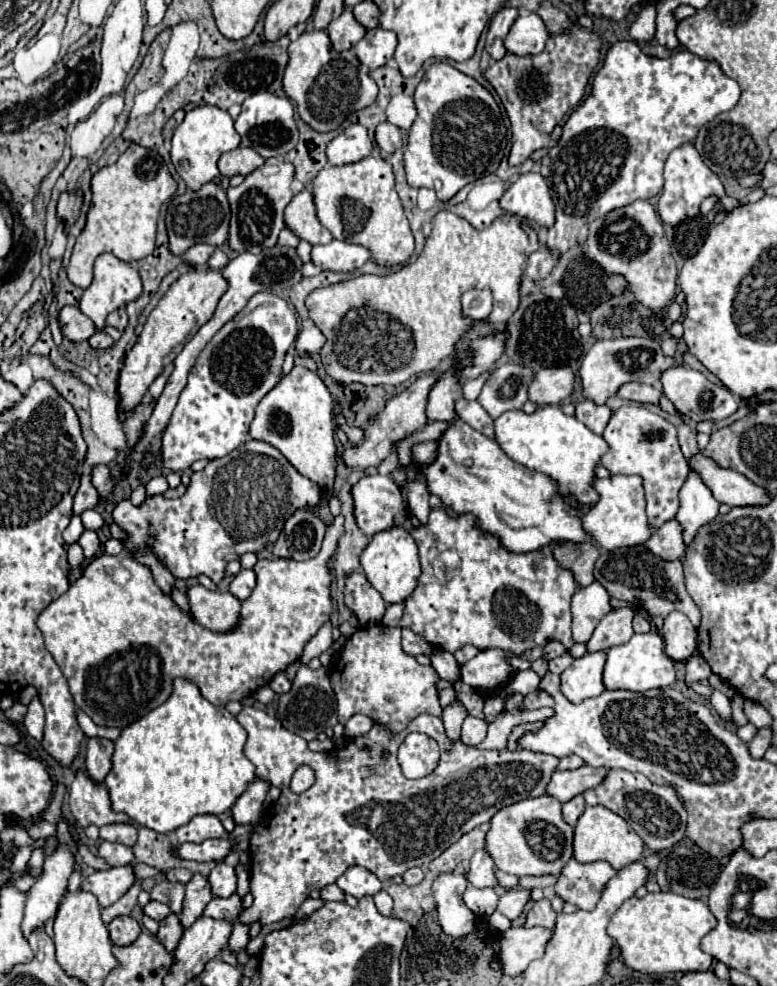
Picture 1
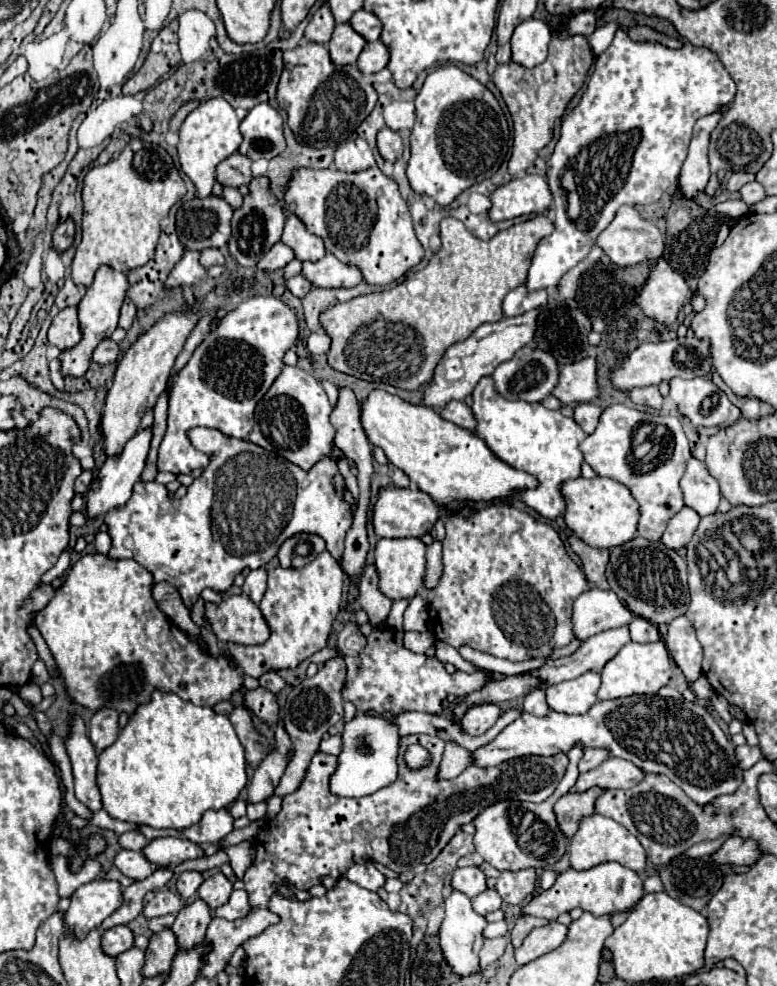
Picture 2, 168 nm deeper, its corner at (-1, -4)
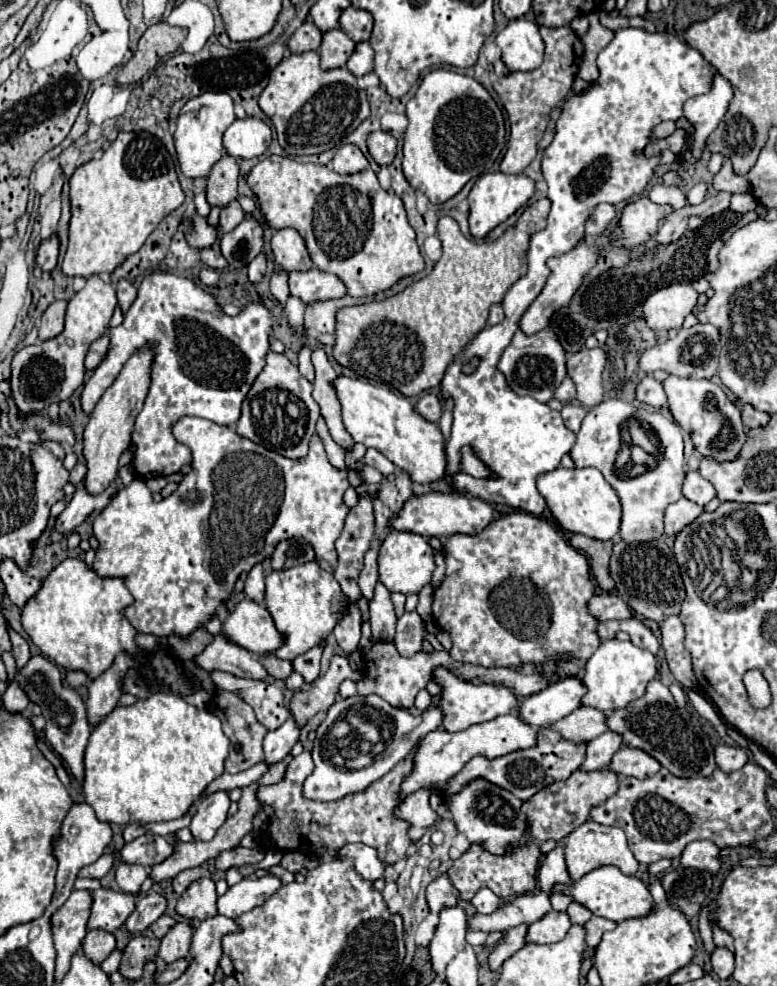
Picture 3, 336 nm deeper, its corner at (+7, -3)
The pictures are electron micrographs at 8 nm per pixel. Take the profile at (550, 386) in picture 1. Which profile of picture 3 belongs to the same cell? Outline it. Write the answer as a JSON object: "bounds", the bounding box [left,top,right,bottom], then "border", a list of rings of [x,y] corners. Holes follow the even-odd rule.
{"bounds":[568,347,606,407],"border":[[[602,347],[582,349],[568,357],[568,377],[576,383],[578,401],[594,407],[602,401],[602,371],[606,367],[606,351]]]}

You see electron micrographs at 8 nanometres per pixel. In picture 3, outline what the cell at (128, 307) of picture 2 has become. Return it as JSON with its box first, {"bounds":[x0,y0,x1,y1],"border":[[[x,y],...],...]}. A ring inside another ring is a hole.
{"bounds":[116,279,138,313],"border":[[[120,279],[116,283],[116,295],[118,295],[120,309],[126,313],[130,309],[130,305],[134,303],[134,299],[138,297],[138,287],[132,281],[128,281],[128,279]]]}

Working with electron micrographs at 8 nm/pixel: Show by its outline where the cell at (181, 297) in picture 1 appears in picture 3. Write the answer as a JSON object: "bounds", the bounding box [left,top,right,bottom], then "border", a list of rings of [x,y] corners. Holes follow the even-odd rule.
{"bounds":[84,345,152,493],"border":[[[146,345],[136,355],[130,357],[130,361],[124,365],[114,385],[106,389],[94,413],[90,415],[90,421],[84,429],[84,457],[88,467],[84,489],[88,493],[102,493],[102,489],[106,489],[106,485],[110,485],[110,481],[114,479],[114,473],[118,473],[118,459],[130,445],[134,419],[140,413],[150,387],[150,365],[152,365],[152,349]]]}

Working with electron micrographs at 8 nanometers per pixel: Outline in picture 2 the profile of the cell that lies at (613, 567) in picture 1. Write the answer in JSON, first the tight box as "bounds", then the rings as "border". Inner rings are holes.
{"bounds":[606,536,690,624],"border":[[[638,536],[624,546],[610,550],[606,580],[610,590],[618,594],[632,614],[642,616],[652,624],[668,624],[672,618],[686,614],[690,604],[686,560],[678,552],[666,548],[662,542],[648,542]]]}

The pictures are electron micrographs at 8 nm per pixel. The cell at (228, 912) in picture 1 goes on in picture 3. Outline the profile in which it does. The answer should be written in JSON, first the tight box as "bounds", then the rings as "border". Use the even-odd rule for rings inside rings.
{"bounds":[218,875,282,919],"border":[[[264,875],[258,879],[242,879],[240,883],[228,887],[228,891],[218,897],[218,913],[230,919],[236,919],[238,915],[262,905],[270,893],[276,893],[282,887],[282,879],[274,875]]]}

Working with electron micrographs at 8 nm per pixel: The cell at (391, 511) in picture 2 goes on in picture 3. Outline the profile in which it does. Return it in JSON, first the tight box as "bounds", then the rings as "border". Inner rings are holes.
{"bounds":[390,493,500,537],"border":[[[428,493],[420,497],[412,497],[404,503],[402,511],[390,521],[390,525],[398,531],[414,531],[424,537],[450,537],[454,533],[474,535],[486,529],[490,521],[496,521],[500,511],[496,511],[490,503],[476,499],[472,495],[458,495],[458,493]]]}

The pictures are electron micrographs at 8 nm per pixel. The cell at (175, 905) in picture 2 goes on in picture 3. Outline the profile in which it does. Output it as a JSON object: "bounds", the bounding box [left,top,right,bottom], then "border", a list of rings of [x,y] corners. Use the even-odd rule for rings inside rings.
{"bounds":[122,893,166,935],"border":[[[148,893],[136,903],[136,909],[122,927],[132,935],[144,933],[164,913],[164,909],[166,909],[166,899],[158,893]]]}

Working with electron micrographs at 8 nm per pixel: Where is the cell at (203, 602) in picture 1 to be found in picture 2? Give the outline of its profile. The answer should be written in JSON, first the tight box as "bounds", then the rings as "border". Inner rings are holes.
{"bounds":[206,596,270,644],"border":[[[228,596],[220,604],[206,602],[206,620],[220,642],[234,644],[262,644],[268,640],[270,630],[258,604],[246,596]]]}

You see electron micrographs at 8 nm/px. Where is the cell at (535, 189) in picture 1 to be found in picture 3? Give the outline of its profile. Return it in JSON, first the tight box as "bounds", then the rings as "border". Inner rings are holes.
{"bounds":[468,171,534,239],"border":[[[496,171],[496,173],[480,175],[468,195],[468,203],[470,203],[468,223],[470,223],[472,237],[482,239],[484,235],[488,235],[494,227],[498,227],[502,221],[506,221],[516,209],[520,209],[532,195],[534,195],[534,181],[530,177],[526,177],[524,173],[506,175],[502,171]]]}

